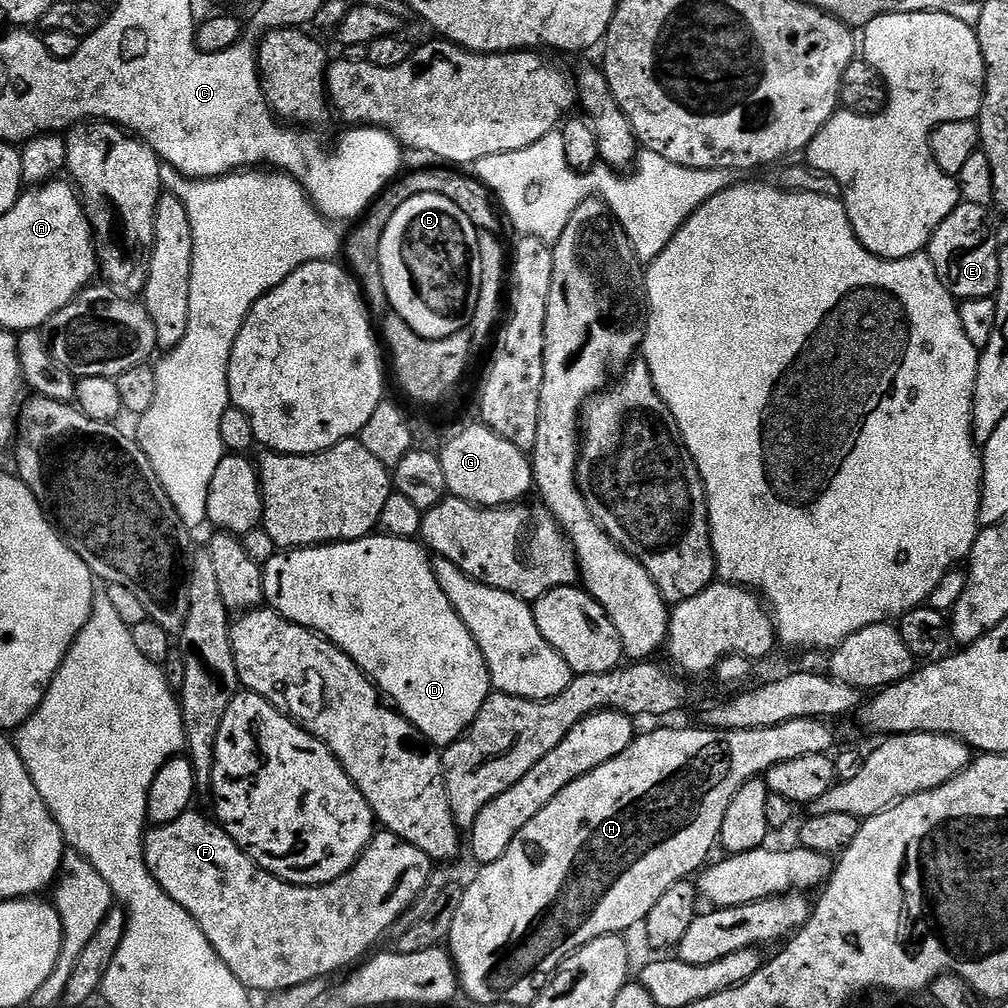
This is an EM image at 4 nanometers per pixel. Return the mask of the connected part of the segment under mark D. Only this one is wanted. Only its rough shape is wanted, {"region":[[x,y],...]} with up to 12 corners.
{"region":[[416,540],[280,550],[267,607],[337,644],[429,742],[488,667]]}

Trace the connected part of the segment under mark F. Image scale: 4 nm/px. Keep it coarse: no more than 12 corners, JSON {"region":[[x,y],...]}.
{"region":[[215,819],[147,829],[146,866],[253,993],[343,973],[434,861],[380,830],[287,884]]}

